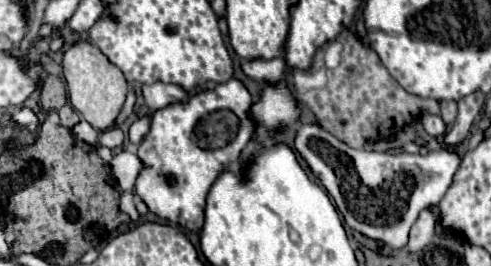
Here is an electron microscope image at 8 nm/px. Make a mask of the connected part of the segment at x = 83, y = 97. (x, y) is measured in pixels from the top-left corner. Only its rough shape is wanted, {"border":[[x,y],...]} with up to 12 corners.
{"border":[[98,47],[62,59],[68,99],[96,131],[116,127],[128,81]]}

